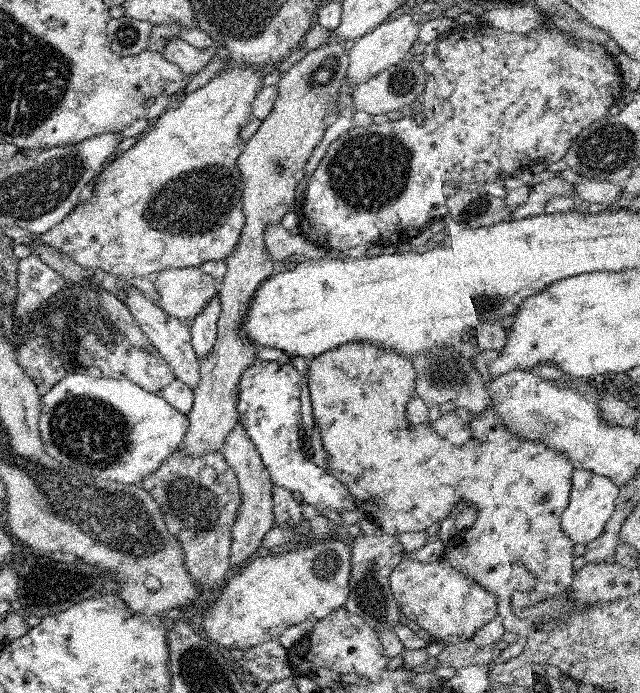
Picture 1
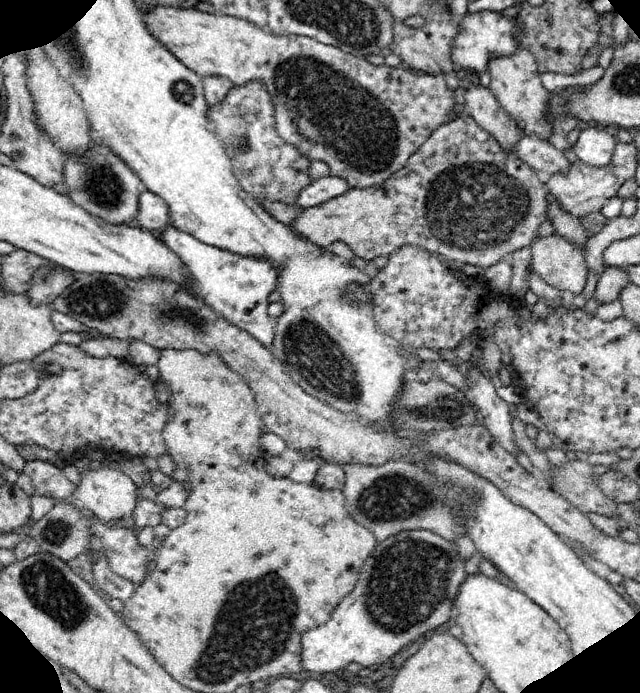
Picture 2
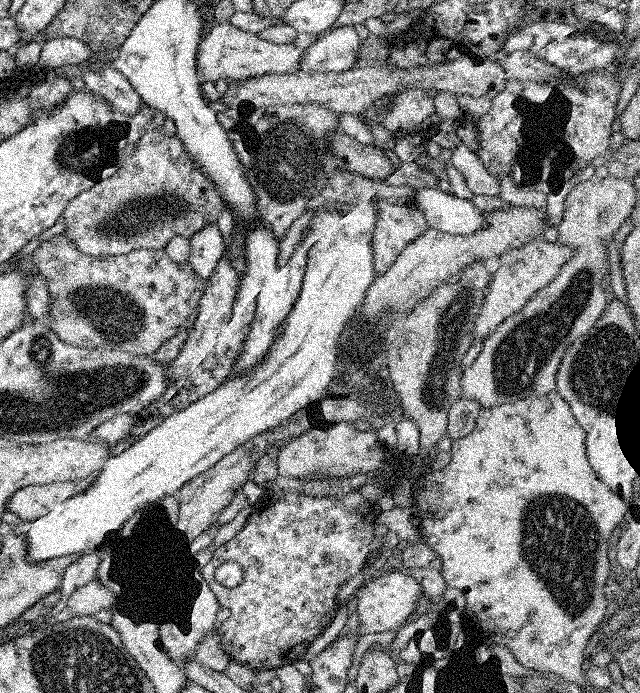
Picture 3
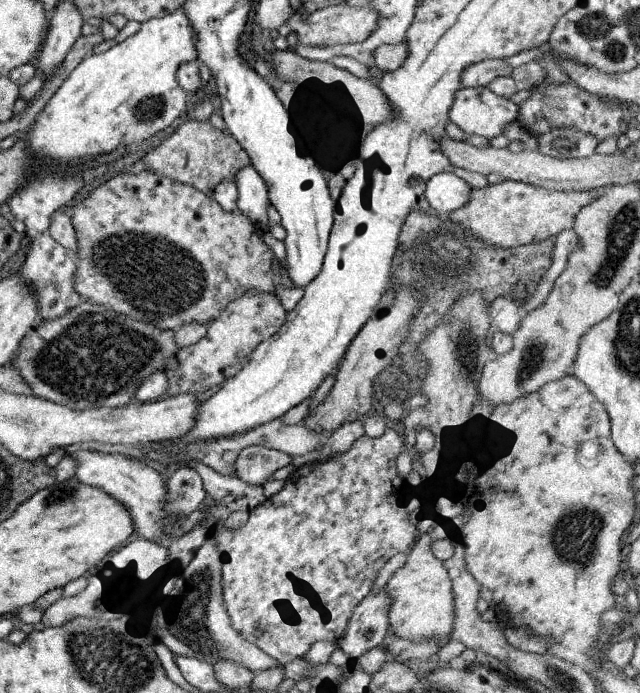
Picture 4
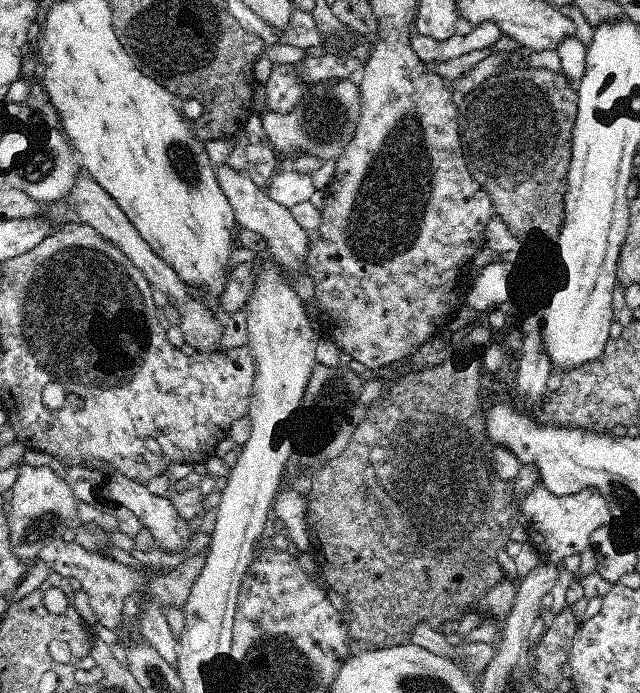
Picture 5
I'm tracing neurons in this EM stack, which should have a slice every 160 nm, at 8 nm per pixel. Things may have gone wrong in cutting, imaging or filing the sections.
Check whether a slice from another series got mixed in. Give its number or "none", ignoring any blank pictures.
none

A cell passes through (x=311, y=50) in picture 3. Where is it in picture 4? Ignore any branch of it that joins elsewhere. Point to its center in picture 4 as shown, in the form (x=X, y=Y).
(x=396, y=8)

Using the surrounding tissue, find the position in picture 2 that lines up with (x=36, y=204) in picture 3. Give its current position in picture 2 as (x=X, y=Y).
(x=292, y=17)

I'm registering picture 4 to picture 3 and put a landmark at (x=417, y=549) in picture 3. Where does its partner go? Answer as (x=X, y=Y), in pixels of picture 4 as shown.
(x=435, y=536)

